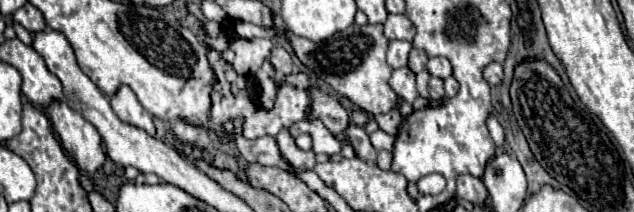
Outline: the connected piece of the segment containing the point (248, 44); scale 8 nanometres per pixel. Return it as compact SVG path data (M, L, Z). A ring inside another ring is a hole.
M206 36L203 43L220 52L226 49L234 50L236 58L232 62L232 68L242 76L254 76L260 70L262 62L268 60L270 50L274 48L274 42L264 38L244 40L244 38L229 39L227 36L219 38Z

